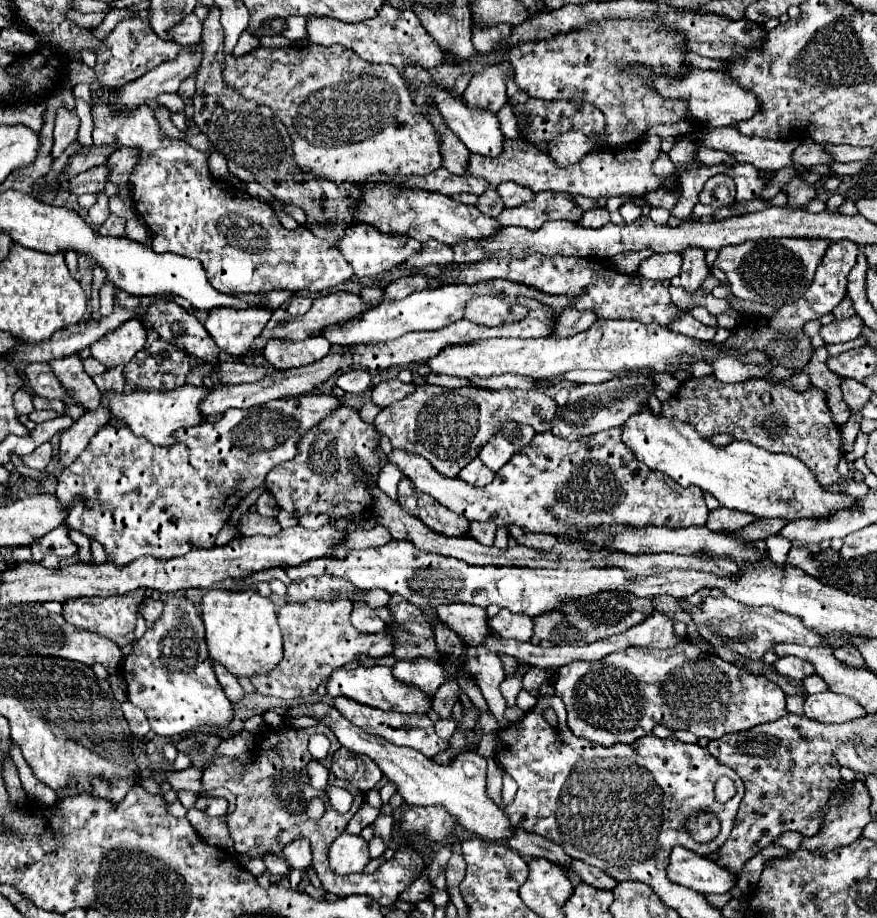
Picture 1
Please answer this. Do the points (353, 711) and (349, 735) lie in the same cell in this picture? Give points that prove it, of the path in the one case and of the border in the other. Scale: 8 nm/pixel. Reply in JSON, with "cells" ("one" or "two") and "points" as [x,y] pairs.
{"cells":"two","points":[[330,702],[340,712],[340,715],[349,720],[353,726],[359,727],[369,734],[380,736],[388,742]]}

